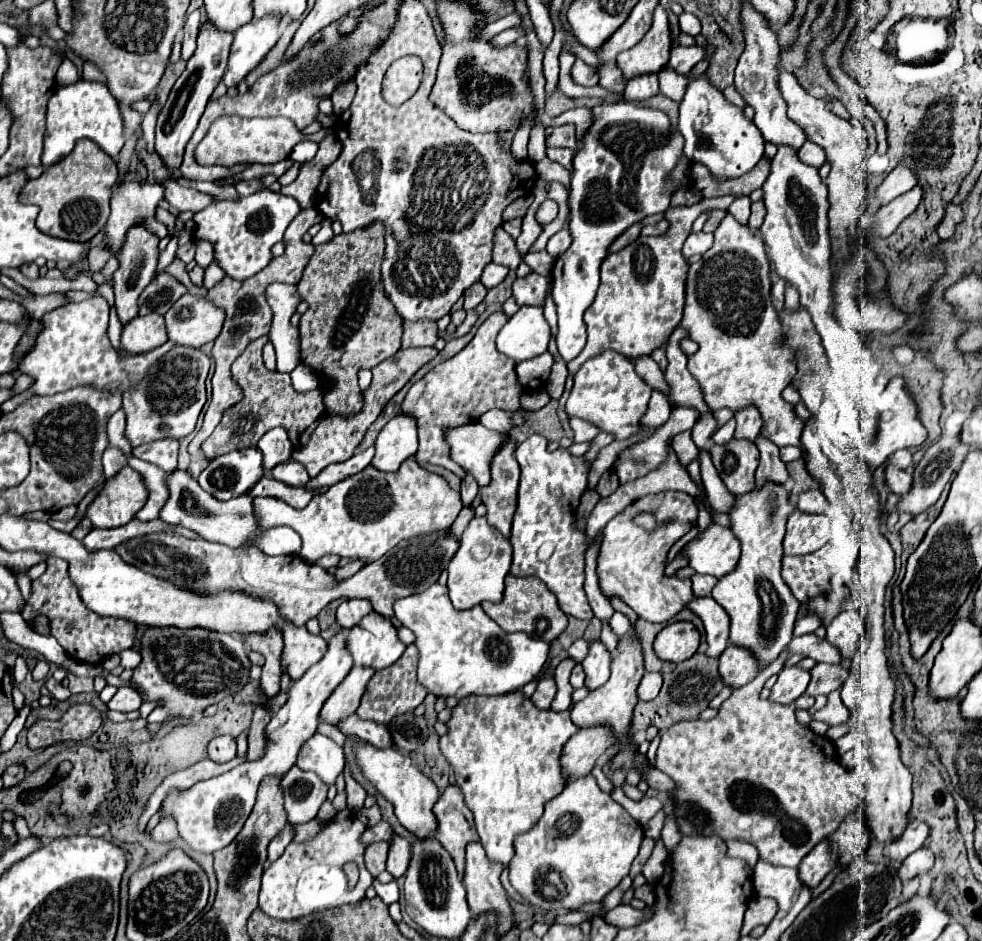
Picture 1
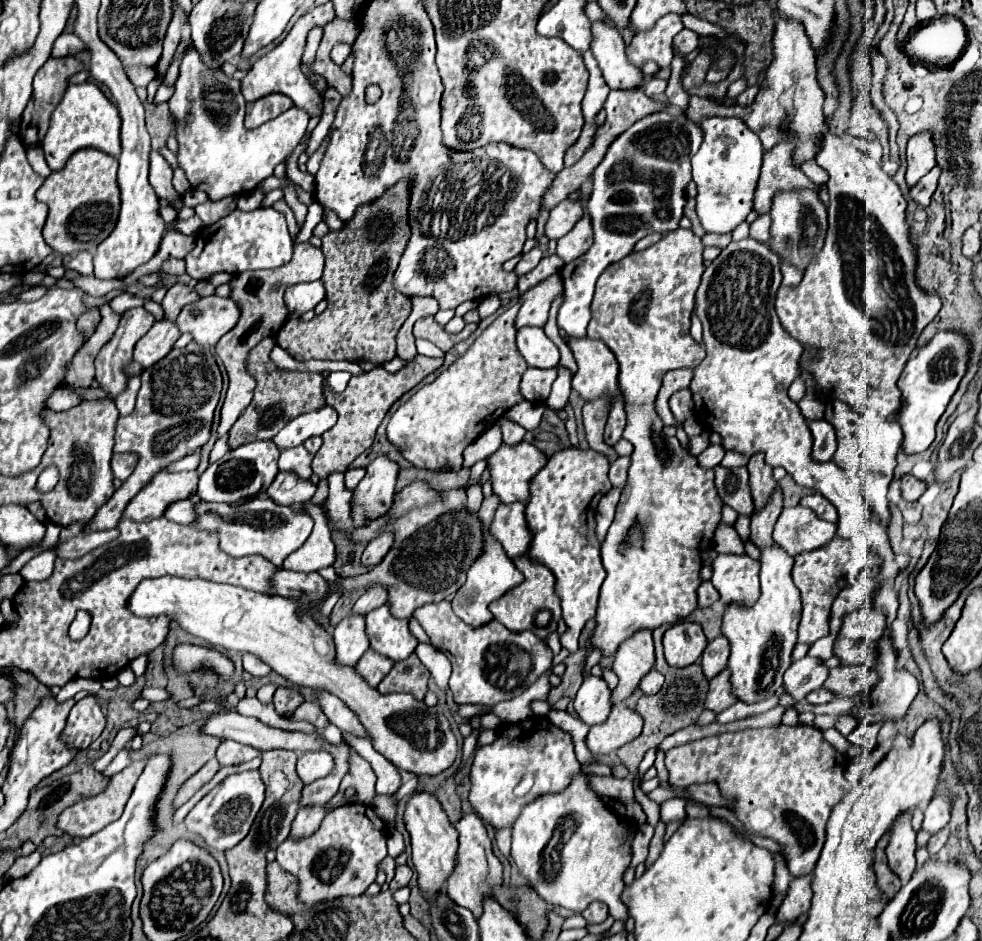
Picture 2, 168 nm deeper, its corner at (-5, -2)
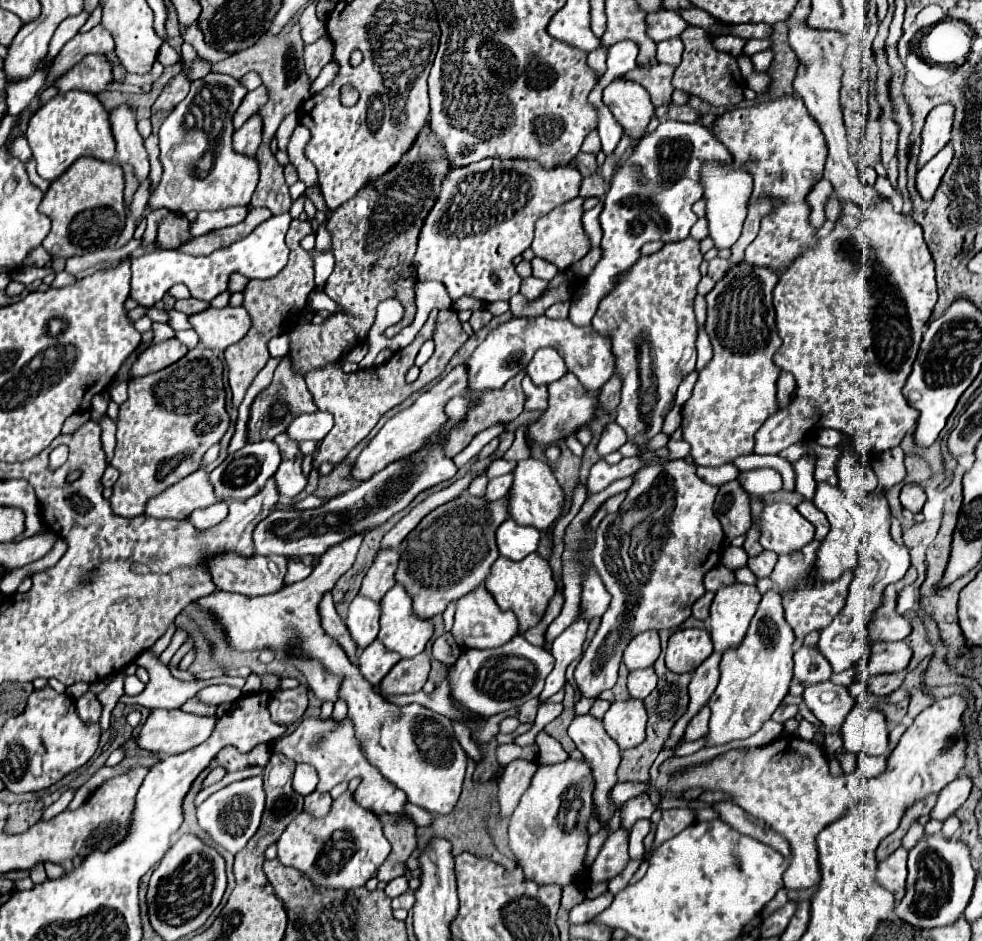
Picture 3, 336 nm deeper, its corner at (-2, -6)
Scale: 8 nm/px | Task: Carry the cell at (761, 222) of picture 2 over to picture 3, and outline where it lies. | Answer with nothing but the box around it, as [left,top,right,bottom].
[713,96,827,272]

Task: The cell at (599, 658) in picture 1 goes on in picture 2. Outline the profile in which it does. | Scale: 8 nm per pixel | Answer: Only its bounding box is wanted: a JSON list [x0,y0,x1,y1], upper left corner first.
[574,676,610,726]

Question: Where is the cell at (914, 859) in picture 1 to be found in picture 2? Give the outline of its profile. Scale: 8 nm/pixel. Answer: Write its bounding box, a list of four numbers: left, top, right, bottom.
[928,828,948,854]

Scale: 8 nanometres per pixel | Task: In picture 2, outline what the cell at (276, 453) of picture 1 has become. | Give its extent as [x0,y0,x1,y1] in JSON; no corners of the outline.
[272,406,338,450]

